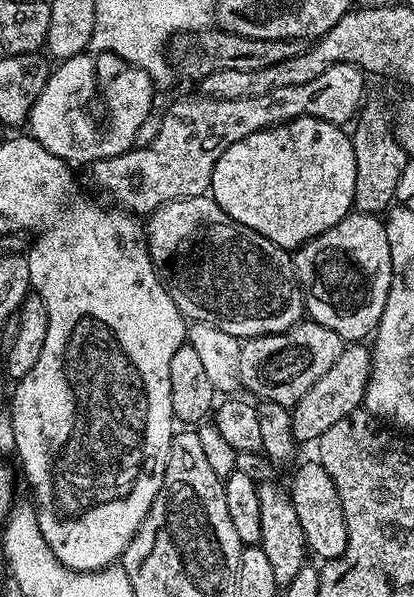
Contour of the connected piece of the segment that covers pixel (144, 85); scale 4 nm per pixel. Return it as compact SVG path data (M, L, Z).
M113 52L72 56L56 67L49 73L43 94L39 94L35 106L31 106L28 135L73 166L89 166L95 160L128 152L143 118L154 111L153 79L142 68L119 62Z

